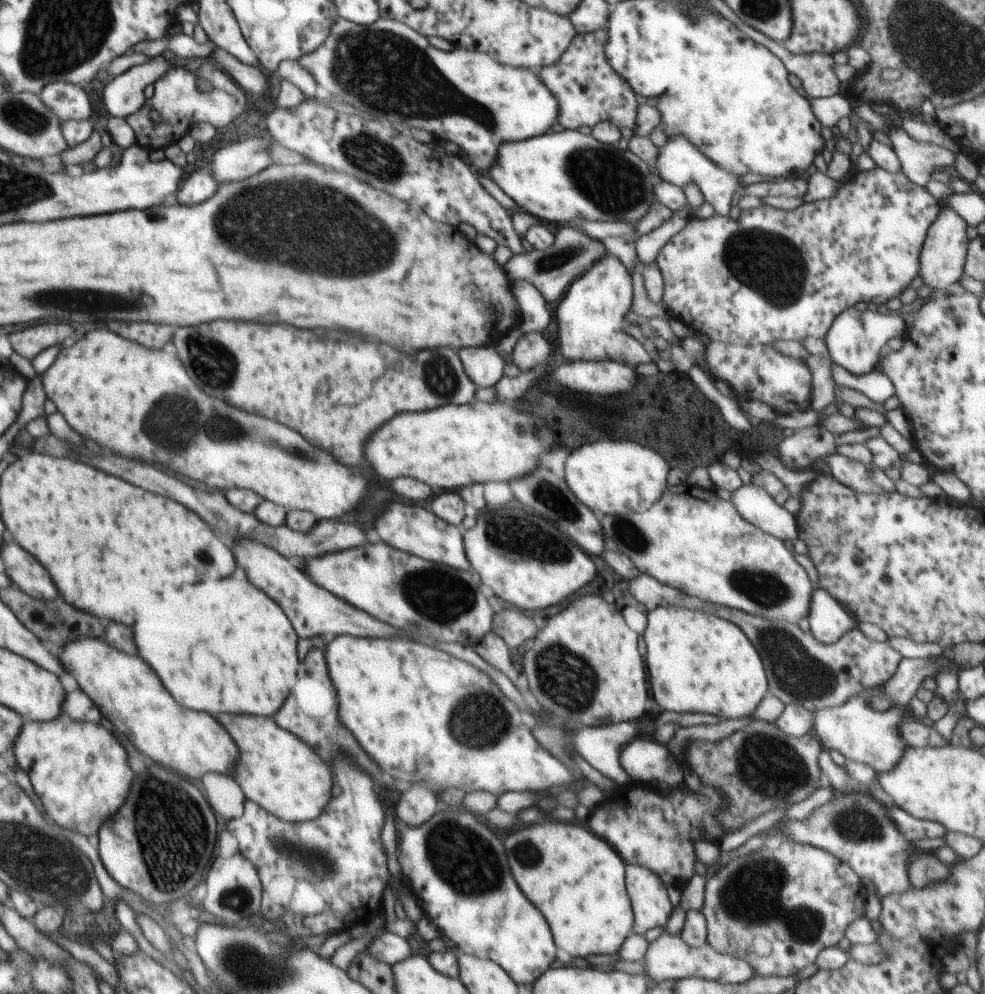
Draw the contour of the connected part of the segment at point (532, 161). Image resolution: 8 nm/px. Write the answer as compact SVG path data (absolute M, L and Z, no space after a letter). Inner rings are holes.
M563 129L561 132L542 133L541 135L527 138L523 141L506 141L500 143L495 165L492 165L487 170L486 176L490 177L496 183L496 186L501 188L502 192L504 192L508 198L514 200L514 203L520 206L522 210L526 210L526 213L536 216L541 222L551 225L553 228L580 221L637 223L649 211L652 203L655 202L653 186L658 179L648 171L650 165L651 164L648 164L644 159L635 155L630 149L622 150L617 144L605 145L594 139L591 134L582 134L576 129Z

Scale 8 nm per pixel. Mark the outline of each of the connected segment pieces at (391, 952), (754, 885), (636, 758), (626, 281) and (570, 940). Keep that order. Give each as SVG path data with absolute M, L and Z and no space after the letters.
M380 933L372 939L367 952L379 961L393 965L411 955L407 940L393 933Z
M786 839L778 846L778 848L769 848L764 846L764 850L760 852L751 852L747 855L734 857L730 860L730 864L721 866L711 878L707 878L705 884L704 902L701 913L707 920L707 942L716 952L723 955L730 955L738 958L748 958L748 962L755 969L756 976L768 977L792 977L802 968L814 964L817 959L817 954L826 947L836 947L840 939L845 936L845 930L850 923L853 923L857 918L864 916L863 906L865 903L865 893L861 883L861 878L850 868L848 863L840 860L832 853L824 849L802 844L792 839Z
M633 740L620 751L619 761L634 780L658 780L670 786L684 784L682 764L666 745L652 740Z
M607 254L606 258L596 261L590 270L587 270L580 278L574 280L565 295L558 304L558 340L560 340L560 352L566 360L582 361L608 361L636 368L638 364L648 364L651 361L643 344L622 329L624 319L637 318L633 304L633 278L626 266L614 255Z
M536 823L506 836L504 850L508 850L512 876L548 920L562 956L610 956L623 949L634 926L625 885L626 862L602 838L576 824Z

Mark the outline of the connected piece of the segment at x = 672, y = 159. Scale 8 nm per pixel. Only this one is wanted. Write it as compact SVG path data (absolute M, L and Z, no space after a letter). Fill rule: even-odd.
M683 135L667 138L667 142L659 150L658 158L652 165L656 165L660 171L661 178L669 183L674 183L680 188L690 182L696 182L700 187L704 200L714 208L716 215L728 216L732 195L738 190L739 175L722 170L716 163L713 163L701 150L698 150Z

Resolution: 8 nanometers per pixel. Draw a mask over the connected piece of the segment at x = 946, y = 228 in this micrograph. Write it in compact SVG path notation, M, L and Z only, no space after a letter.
M943 203L936 220L928 229L923 249L920 253L919 274L923 284L930 286L939 294L946 292L946 288L958 282L965 267L967 250L969 247L968 224L956 211Z

